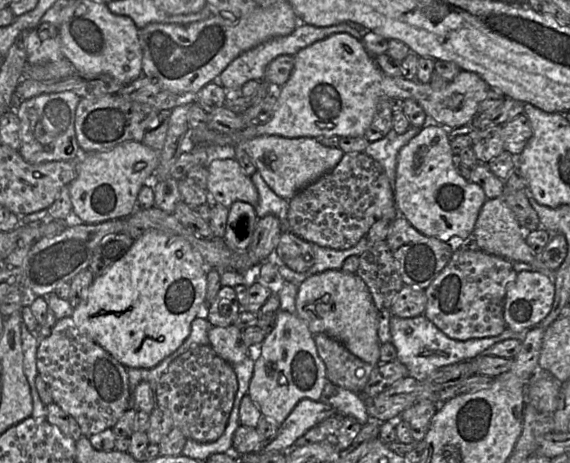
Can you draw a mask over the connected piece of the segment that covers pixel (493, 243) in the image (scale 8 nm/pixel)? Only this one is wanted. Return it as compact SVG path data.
M502 198L487 199L483 204L472 235L464 240L471 242L473 237L478 249L508 259L509 261L522 261L533 267L534 271L552 276L551 271L542 262L540 255L536 254L526 243L525 231L519 225L513 211Z

